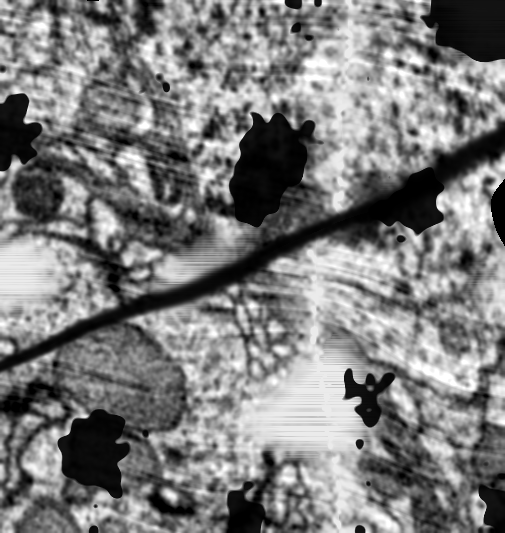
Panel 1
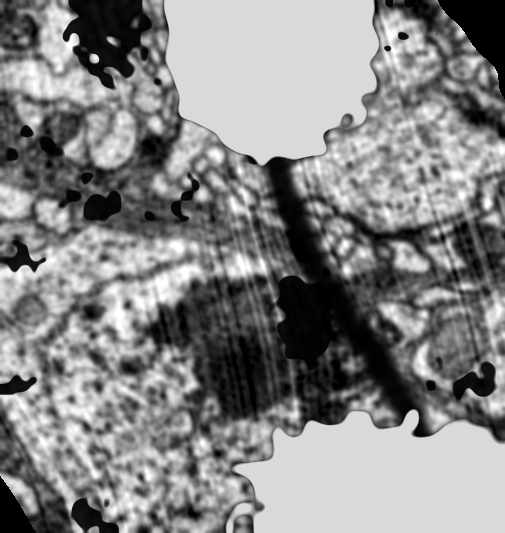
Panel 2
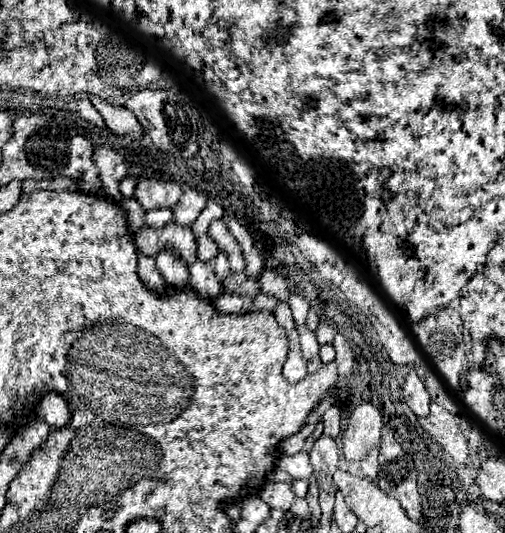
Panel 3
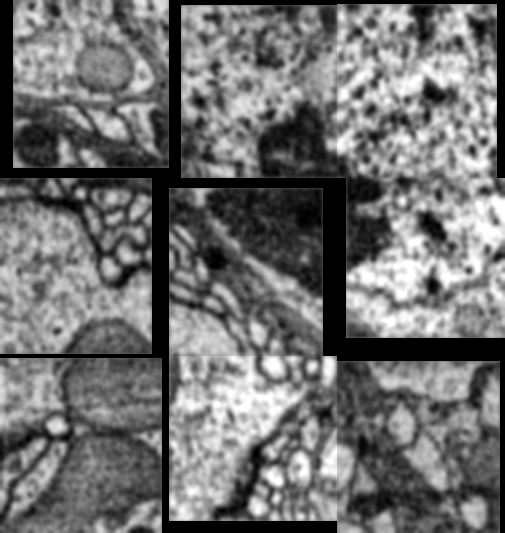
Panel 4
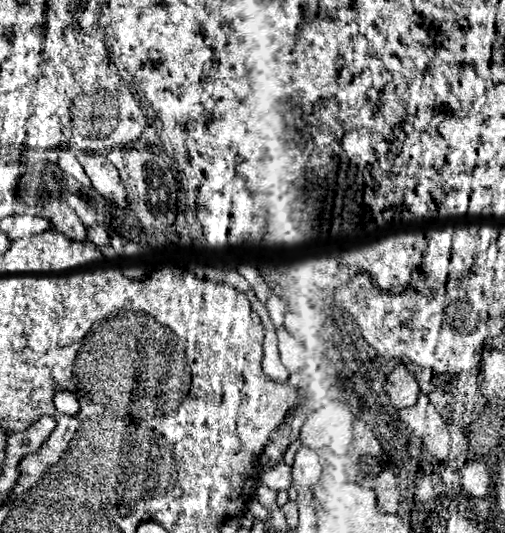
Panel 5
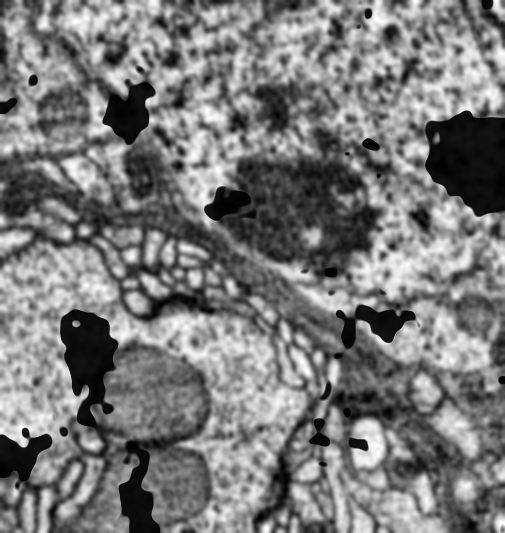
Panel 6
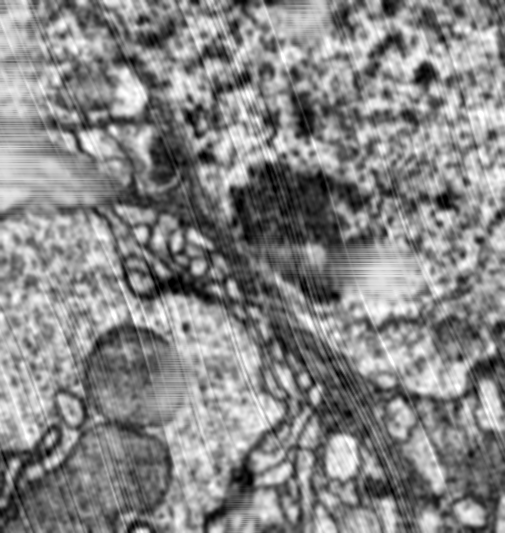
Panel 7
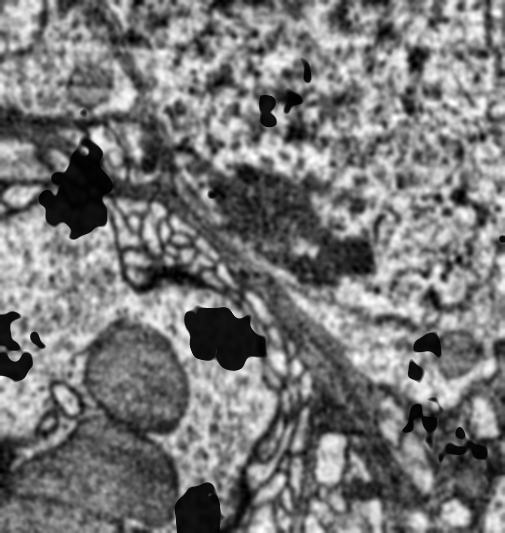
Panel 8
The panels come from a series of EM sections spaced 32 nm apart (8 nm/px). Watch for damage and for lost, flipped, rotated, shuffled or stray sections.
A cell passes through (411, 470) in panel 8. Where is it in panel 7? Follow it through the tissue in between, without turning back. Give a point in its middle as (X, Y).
(420, 451)

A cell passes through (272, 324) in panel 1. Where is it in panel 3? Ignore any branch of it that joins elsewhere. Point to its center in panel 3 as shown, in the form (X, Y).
(325, 334)

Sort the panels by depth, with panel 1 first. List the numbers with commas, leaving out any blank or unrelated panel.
1, 2, 3, 4, 5, 6, 7, 8

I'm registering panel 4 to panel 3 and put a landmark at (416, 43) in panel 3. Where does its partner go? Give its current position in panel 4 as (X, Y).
(410, 32)

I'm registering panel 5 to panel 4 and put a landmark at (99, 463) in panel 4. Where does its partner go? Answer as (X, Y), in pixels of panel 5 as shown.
(110, 447)

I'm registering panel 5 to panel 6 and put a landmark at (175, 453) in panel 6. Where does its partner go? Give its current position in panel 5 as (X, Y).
(148, 431)

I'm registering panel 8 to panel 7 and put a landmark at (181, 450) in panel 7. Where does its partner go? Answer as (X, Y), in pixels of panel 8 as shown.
(186, 467)

